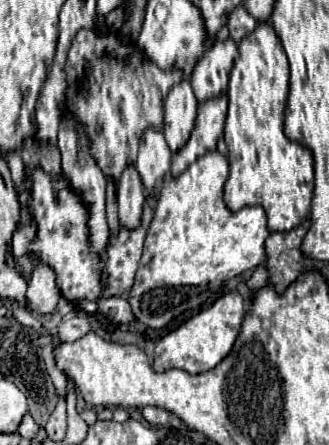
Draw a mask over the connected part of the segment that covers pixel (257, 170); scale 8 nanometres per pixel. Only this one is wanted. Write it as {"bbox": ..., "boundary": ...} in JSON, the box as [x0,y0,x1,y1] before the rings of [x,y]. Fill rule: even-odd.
{"bbox":[225,23,313,231],"boundary":[[[259,23],[249,37],[239,43],[239,57],[233,65],[227,99],[229,111],[225,121],[225,141],[229,147],[229,179],[225,181],[225,205],[239,211],[247,205],[261,205],[269,219],[271,231],[289,231],[297,227],[311,209],[313,197],[313,153],[299,141],[291,141],[283,133],[283,117],[289,95],[289,63],[283,45],[271,23]]]}

